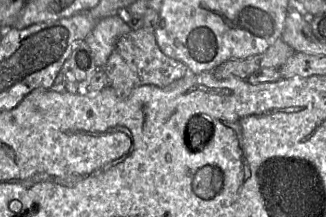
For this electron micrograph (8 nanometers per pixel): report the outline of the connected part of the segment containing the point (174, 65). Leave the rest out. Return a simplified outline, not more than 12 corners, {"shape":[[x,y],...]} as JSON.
{"shape":[[144,28],[121,36],[103,69],[126,98],[190,72]]}

